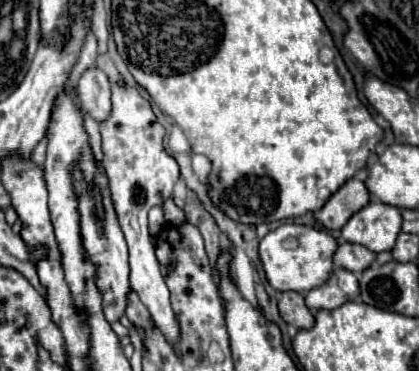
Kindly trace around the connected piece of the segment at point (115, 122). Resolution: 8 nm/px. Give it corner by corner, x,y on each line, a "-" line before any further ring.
113,86
113,110
111,116
101,124
103,136
103,166
109,178
109,190
115,204
115,212
119,218
119,226
125,234
129,246
129,264
131,264
131,288
137,292
139,300
151,314
151,320
161,330
165,340
171,346
177,346
181,340
179,322
169,302
169,290
161,274
161,266
155,256
155,246
151,242
147,230
147,212
153,206
161,206
167,198
171,198
171,190
179,180
179,166
173,156
169,156
163,148
165,130
157,122
147,100
139,96
135,88
129,86

